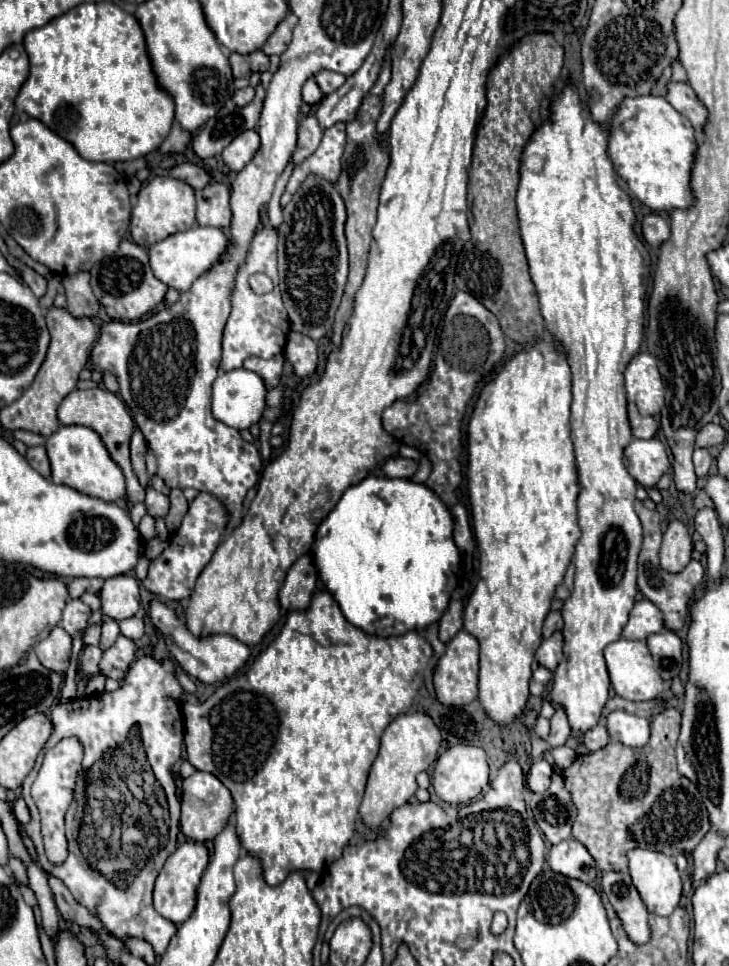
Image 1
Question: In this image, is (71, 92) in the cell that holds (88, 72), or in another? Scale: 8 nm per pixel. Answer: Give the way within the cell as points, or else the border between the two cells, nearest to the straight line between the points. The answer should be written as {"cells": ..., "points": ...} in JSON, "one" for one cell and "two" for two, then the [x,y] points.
{"cells":"one","points":[[83,86]]}

